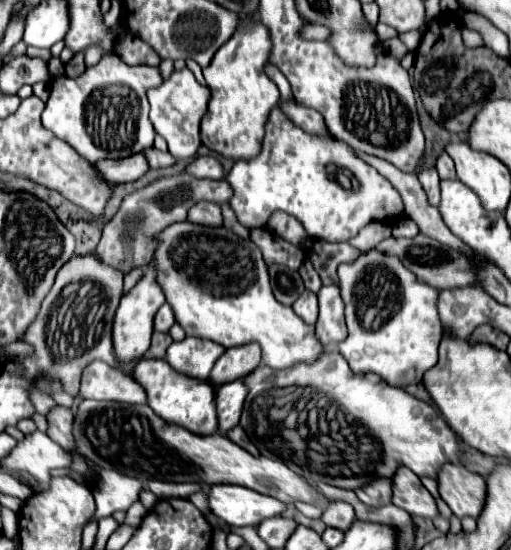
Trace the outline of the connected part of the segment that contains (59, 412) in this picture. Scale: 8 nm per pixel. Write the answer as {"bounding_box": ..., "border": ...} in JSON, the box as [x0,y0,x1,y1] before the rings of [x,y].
{"bounding_box":[47,406,73,450],"border":[[[53,406],[51,412],[47,414],[47,434],[53,438],[57,444],[61,444],[65,450],[73,450],[73,410],[63,408],[63,406]]]}

